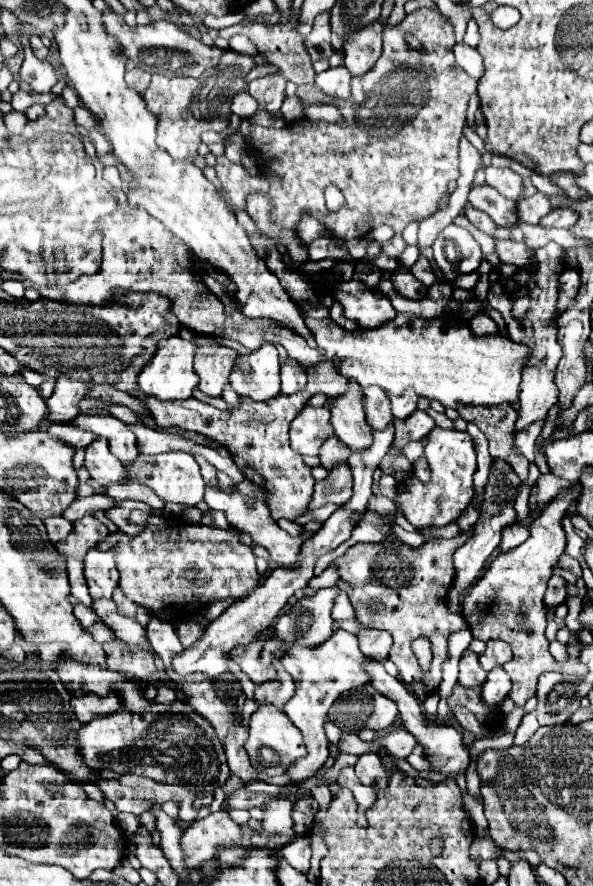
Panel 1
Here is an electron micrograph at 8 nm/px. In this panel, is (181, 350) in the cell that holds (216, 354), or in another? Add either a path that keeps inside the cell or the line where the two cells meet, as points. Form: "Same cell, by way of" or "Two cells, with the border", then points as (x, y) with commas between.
Two cells, with the border (195, 340), (195, 342), (198, 343), (198, 350), (196, 351), (194, 359), (194, 369), (196, 375), (198, 376), (197, 387)

